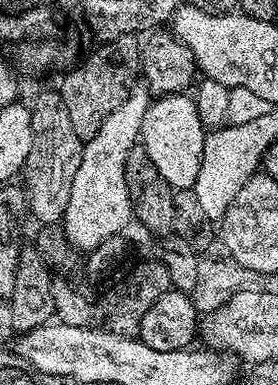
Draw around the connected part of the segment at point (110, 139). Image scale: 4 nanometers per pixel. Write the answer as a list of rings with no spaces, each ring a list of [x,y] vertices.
[[[132,84],[126,99],[101,123],[101,131],[97,131],[83,146],[81,167],[77,167],[77,175],[73,175],[73,191],[69,191],[69,207],[65,207],[65,215],[61,222],[64,235],[76,251],[90,251],[96,249],[105,239],[120,236],[127,224],[132,224],[133,214],[129,187],[125,187],[125,159],[129,151],[140,140],[142,120],[149,106],[149,90],[146,84]]]

